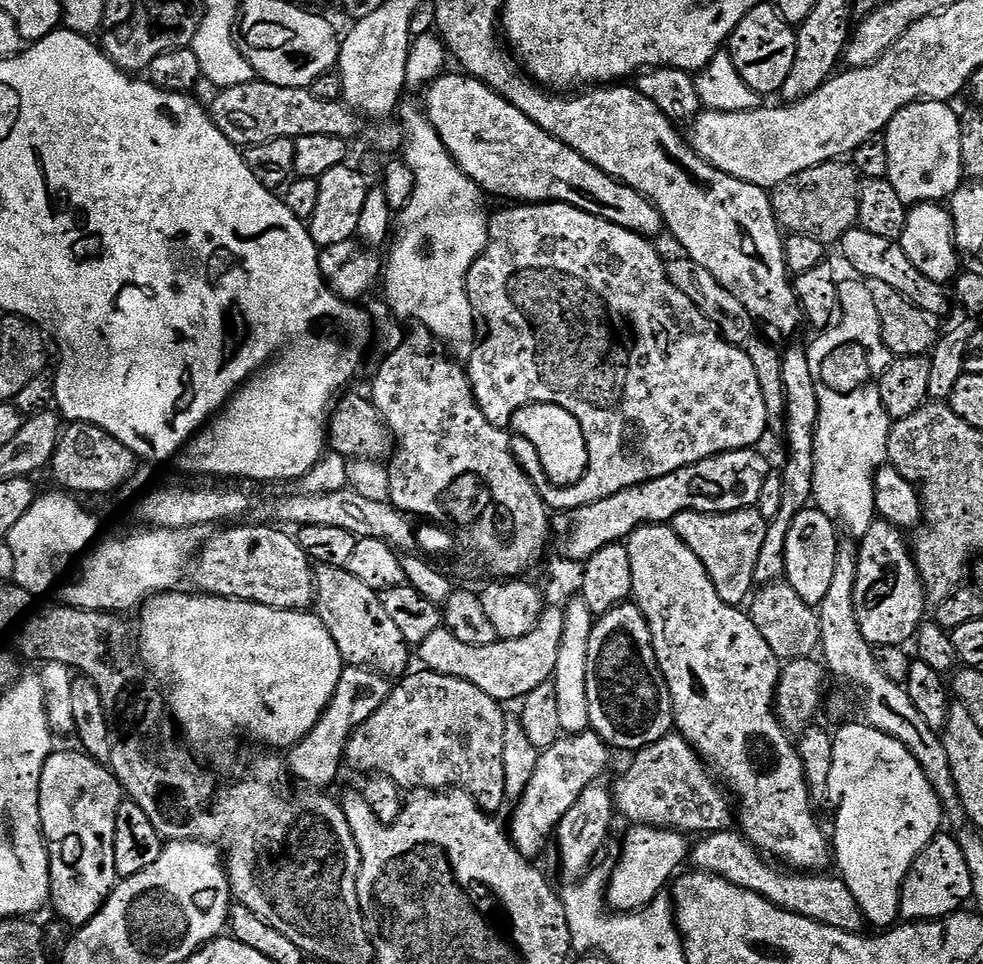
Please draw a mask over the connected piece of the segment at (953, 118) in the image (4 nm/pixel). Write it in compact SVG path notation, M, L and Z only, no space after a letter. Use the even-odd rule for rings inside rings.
M920 100L917 104L907 104L894 114L882 133L888 159L886 178L894 186L894 190L898 190L898 198L902 198L905 205L947 201L961 186L964 167L960 145L960 116L952 107L951 103L943 100Z

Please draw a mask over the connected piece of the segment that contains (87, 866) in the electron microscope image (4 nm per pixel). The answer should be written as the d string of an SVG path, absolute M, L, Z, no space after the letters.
M53 750L42 766L42 778L38 786L38 814L40 831L48 845L48 869L50 870L50 908L53 908L66 923L78 929L110 898L116 889L118 877L114 866L114 822L118 819L118 806L126 798L118 778L106 764L94 762L85 752L60 752Z

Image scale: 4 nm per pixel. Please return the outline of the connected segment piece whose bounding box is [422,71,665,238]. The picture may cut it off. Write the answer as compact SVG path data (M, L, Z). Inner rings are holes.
M449 71L441 74L431 84L427 85L422 103L422 111L434 126L438 138L442 138L442 146L450 150L454 162L467 176L480 187L489 197L505 196L508 202L523 202L525 204L569 204L586 214L594 214L606 222L614 222L640 236L656 238L659 232L665 231L664 219L652 203L638 190L620 180L615 180L610 174L598 170L578 150L570 150L566 142L558 142L542 126L538 126L518 106L514 106L504 96L499 96L490 86L482 81L475 80L473 76L461 74L459 71Z

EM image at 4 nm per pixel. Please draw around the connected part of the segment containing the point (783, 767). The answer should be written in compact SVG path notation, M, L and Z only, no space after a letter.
M648 524L645 528L639 528L633 536L628 537L626 547L630 558L630 574L632 575L631 599L650 626L656 661L662 670L666 686L670 690L675 731L692 745L692 749L703 758L709 769L729 789L732 787L736 791L736 796L740 799L738 828L755 848L760 849L765 857L775 858L781 865L796 872L825 871L827 869L825 867L828 864L829 866L831 865L834 848L830 843L829 833L827 836L820 829L820 824L816 821L816 816L812 813L811 806L808 805L808 802L810 803L809 789L807 779L804 776L803 760L800 757L797 745L794 743L793 737L783 727L773 709L782 662L774 654L774 650L770 650L766 638L762 638L762 634L758 634L758 626L754 626L751 615L739 607L722 602L722 598L718 598L718 590L714 590L714 582L710 582L710 574L706 574L706 566L702 566L702 562L698 562L698 554L694 554L694 550L690 550L690 546L686 546L686 542L682 542L682 538L678 538L678 534L672 527L666 524Z

